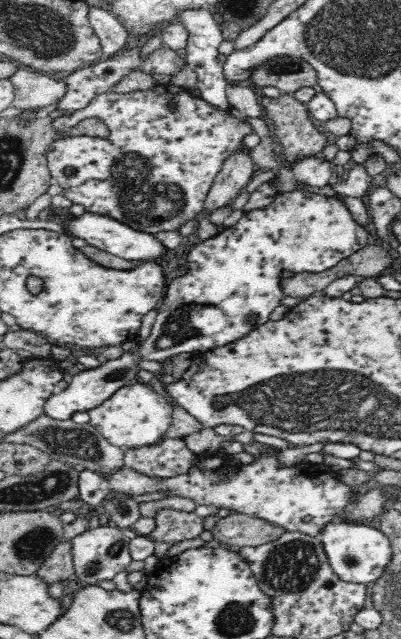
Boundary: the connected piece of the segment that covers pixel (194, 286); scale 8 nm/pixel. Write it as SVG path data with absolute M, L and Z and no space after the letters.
M299 190L277 194L266 208L247 212L235 225L194 245L186 256L188 272L167 286L164 301L157 310L156 320L147 338L138 341L134 350L124 352L116 360L108 359L95 369L76 373L66 390L48 398L44 413L52 420L64 422L72 420L76 413L95 410L137 376L139 370L136 362L140 358L162 363L181 352L204 352L248 336L253 326L268 322L272 310L280 306L284 296L280 280L285 269L295 273L323 273L366 244L368 232L352 218L342 200Z

